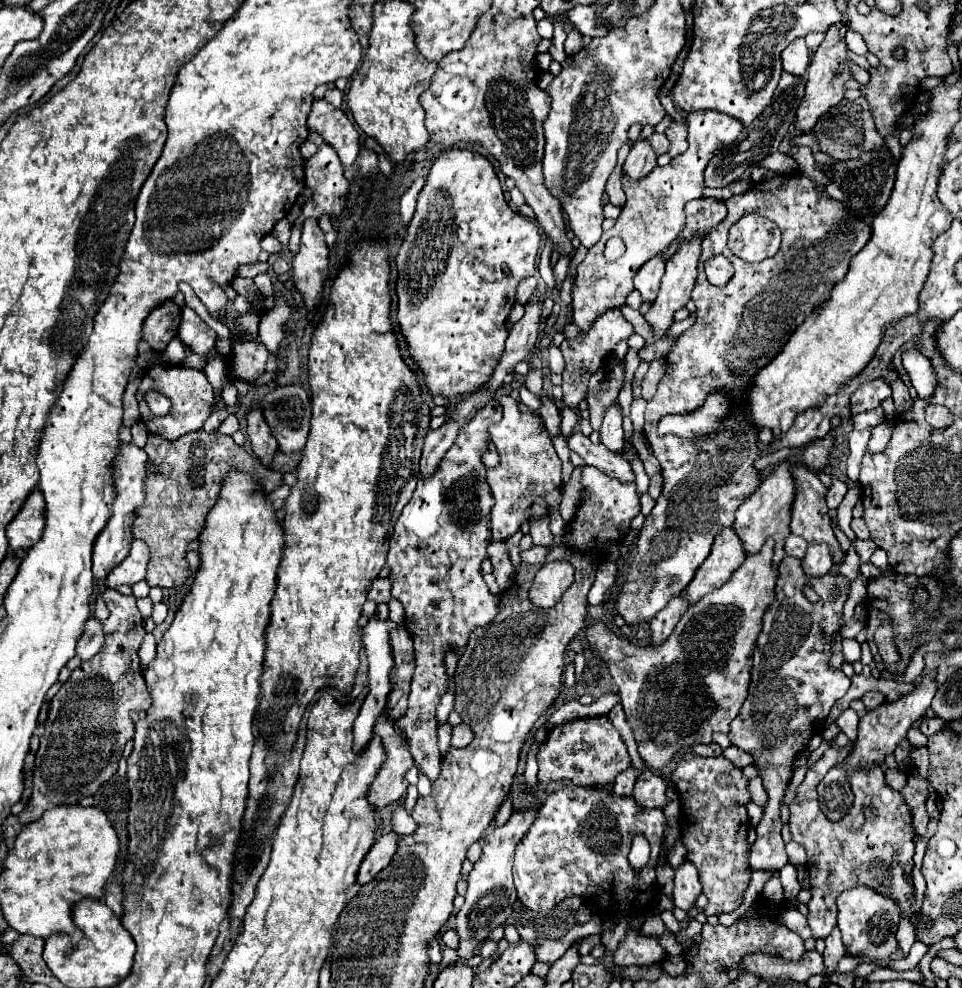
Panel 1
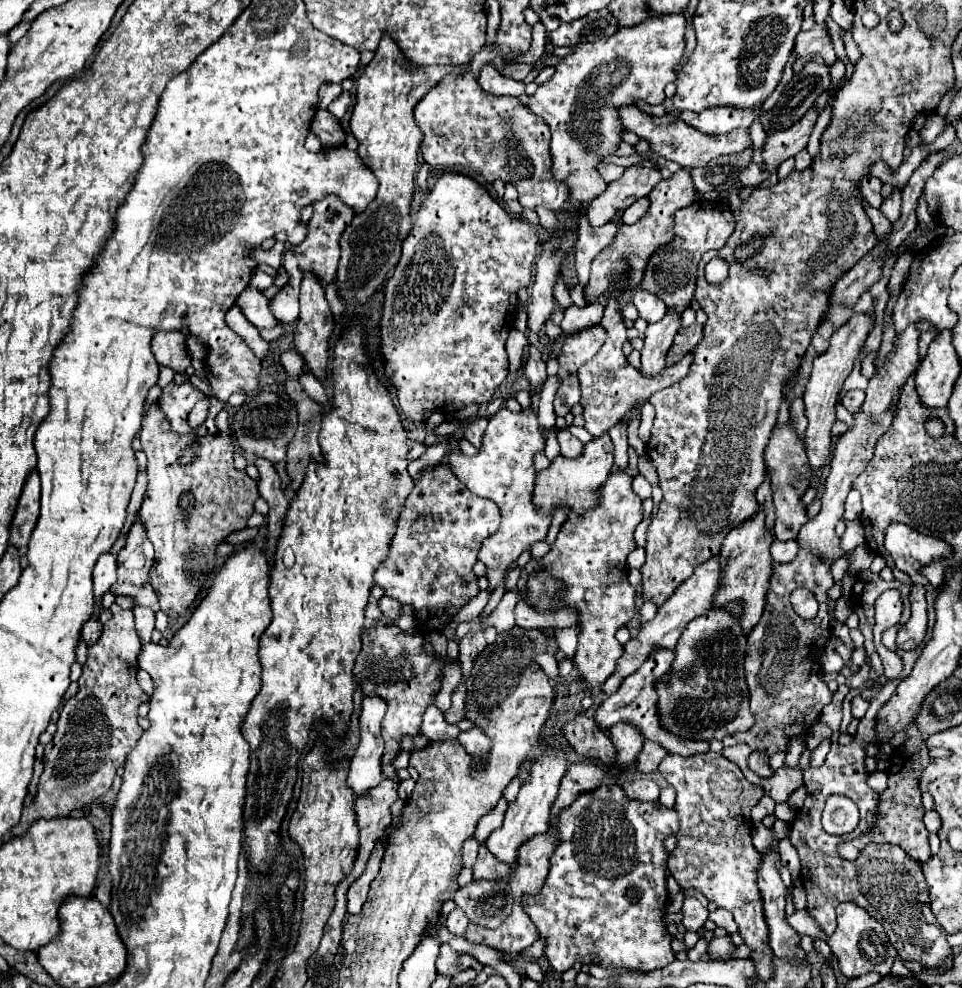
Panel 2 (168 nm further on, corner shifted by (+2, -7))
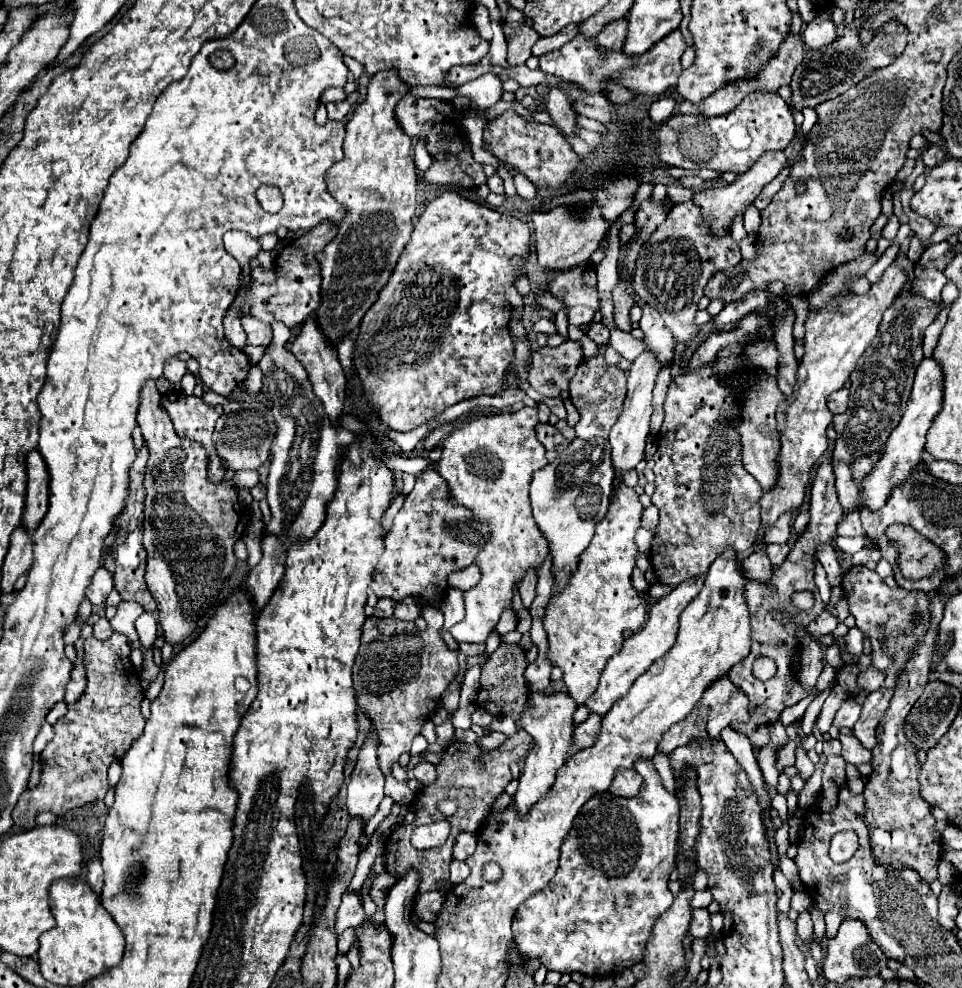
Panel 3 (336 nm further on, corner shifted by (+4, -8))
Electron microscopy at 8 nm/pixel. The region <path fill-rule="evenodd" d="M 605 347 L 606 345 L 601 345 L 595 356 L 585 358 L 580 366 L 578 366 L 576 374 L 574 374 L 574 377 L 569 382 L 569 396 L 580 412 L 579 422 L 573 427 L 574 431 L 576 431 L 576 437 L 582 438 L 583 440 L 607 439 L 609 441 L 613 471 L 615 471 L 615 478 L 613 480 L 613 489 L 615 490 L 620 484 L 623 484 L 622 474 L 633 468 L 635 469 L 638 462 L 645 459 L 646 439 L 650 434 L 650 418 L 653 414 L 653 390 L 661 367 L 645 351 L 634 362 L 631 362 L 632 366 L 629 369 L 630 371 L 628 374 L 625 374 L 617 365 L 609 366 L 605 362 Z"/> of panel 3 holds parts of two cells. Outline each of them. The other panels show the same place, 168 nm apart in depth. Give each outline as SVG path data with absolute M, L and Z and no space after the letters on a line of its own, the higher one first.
M601 345L595 356L585 358L569 382L569 396L580 412L579 422L573 428L576 437L583 440L608 439L612 426L622 413L627 394L627 374L617 365L609 366L605 362L605 347Z
M647 351L642 352L634 362L627 374L627 394L624 399L623 410L618 421L614 423L609 432L609 449L615 471L613 489L617 489L622 482L622 474L636 468L638 462L645 459L645 446L648 435L650 434L651 416L653 414L653 390L661 367L654 362L654 359Z

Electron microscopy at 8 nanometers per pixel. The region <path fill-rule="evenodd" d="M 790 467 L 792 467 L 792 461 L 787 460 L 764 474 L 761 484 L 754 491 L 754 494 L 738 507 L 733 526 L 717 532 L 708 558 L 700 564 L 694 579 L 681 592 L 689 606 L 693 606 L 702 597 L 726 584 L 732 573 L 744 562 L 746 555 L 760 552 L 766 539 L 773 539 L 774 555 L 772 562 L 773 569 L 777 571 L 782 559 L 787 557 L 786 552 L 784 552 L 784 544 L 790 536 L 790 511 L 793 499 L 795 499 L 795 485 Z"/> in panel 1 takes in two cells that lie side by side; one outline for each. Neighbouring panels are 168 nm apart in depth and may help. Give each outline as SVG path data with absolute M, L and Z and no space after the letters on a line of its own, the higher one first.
M785 461L764 474L761 484L754 494L747 498L736 511L732 529L740 537L745 555L754 555L763 548L766 539L773 539L774 555L772 557L773 569L777 571L782 559L787 557L784 544L790 536L791 506L795 499L795 485L790 472L792 461Z
M732 527L717 532L708 558L700 564L694 579L681 595L689 606L721 588L746 559L743 544Z

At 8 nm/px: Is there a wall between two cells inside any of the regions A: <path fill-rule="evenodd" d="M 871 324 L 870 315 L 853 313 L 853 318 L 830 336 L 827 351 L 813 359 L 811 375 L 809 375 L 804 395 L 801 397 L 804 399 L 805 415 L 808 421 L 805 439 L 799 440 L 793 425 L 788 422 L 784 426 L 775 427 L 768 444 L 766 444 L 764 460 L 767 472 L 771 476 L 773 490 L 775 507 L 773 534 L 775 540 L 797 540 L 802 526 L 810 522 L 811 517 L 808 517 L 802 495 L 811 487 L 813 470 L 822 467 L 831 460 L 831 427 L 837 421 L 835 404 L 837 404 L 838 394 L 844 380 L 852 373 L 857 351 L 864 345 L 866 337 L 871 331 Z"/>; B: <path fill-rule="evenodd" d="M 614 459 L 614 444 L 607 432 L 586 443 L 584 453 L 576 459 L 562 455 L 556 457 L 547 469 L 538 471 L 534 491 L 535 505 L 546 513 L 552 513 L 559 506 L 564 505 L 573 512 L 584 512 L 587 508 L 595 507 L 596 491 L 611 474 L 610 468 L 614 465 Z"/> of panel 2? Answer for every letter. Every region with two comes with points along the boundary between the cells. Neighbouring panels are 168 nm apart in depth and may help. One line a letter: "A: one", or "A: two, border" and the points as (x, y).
A: two, border (803, 441), (809, 467), (812, 470)
B: one

